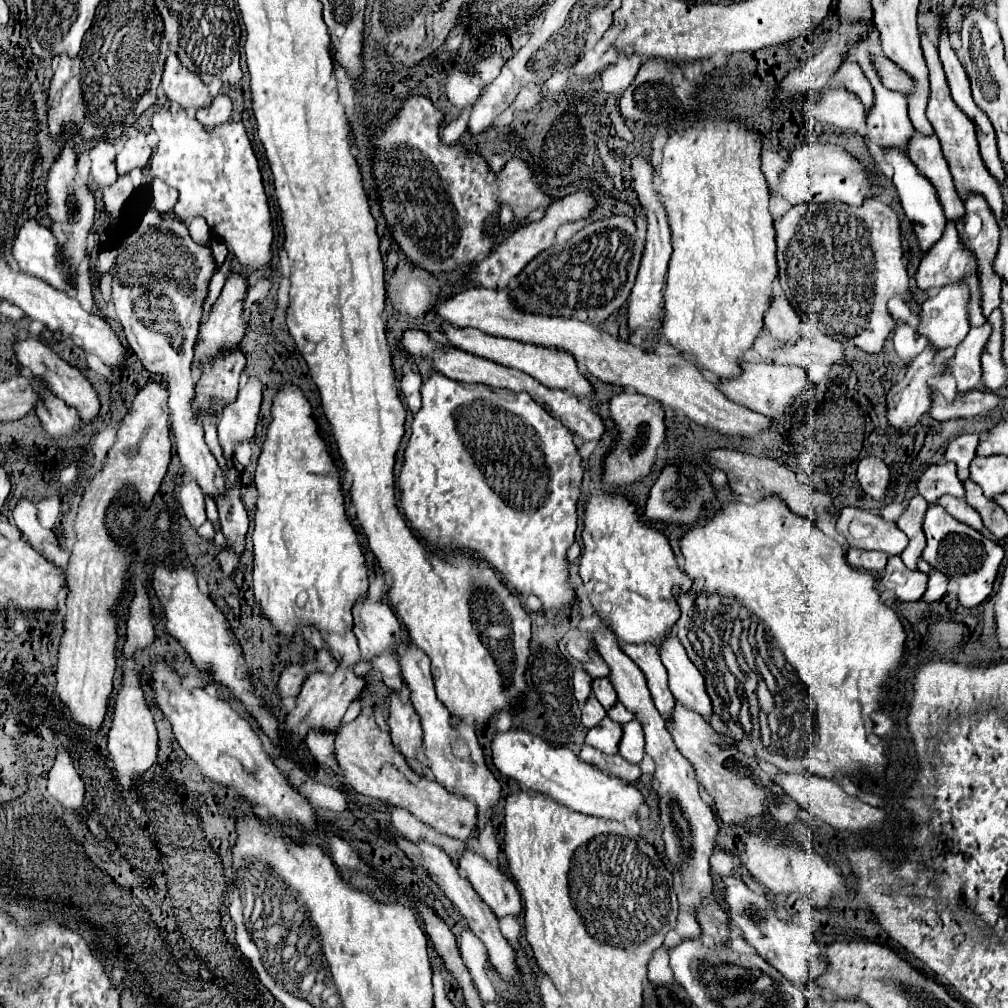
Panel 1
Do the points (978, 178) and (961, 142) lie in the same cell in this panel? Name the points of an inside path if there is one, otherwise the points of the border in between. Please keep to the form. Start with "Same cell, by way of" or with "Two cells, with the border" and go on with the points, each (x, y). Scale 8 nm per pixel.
Same cell, by way of (980, 175)

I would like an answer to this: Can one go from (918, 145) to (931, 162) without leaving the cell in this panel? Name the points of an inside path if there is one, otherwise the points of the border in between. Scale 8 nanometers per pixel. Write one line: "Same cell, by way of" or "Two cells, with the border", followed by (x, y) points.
Same cell, by way of (930, 151)

